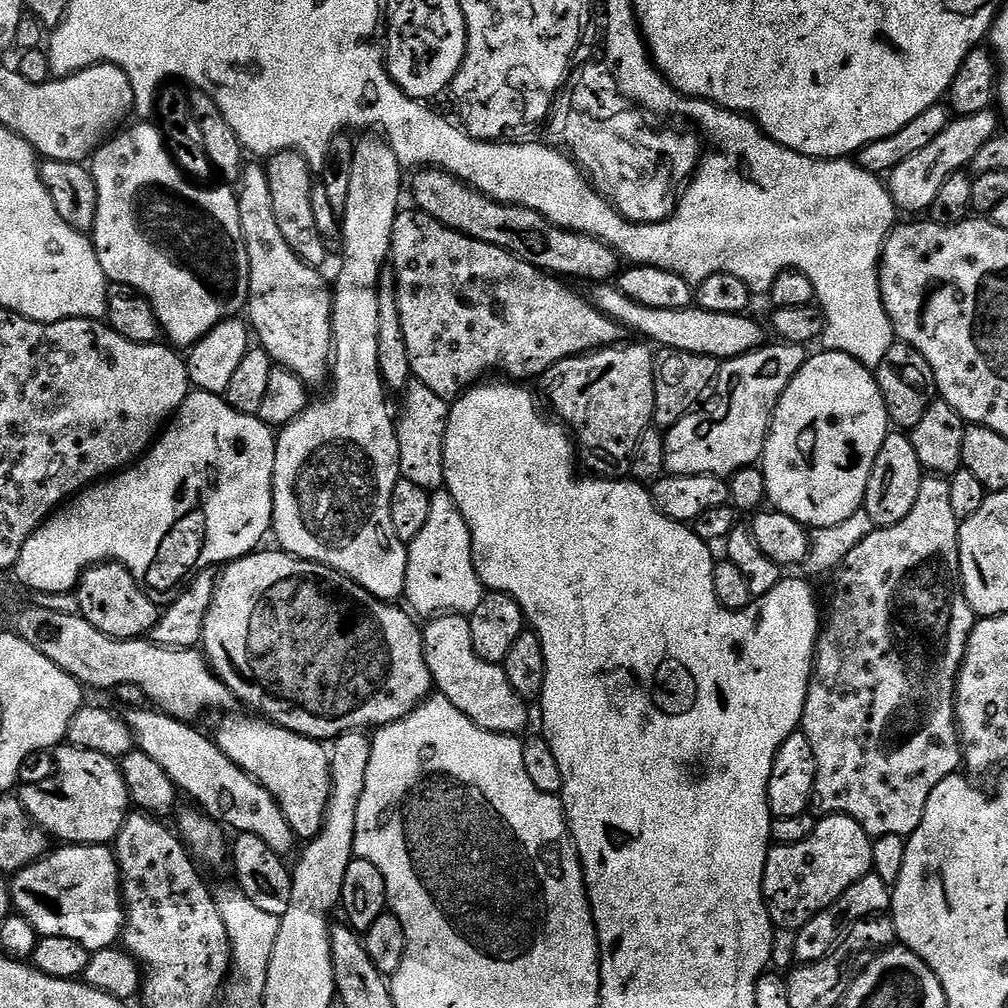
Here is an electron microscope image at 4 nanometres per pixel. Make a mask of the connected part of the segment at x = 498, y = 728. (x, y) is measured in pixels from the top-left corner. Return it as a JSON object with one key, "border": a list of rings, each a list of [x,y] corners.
{"border":[[[455,614],[434,616],[423,625],[422,631],[426,666],[432,675],[435,691],[462,710],[462,714],[466,714],[466,718],[482,730],[503,736],[523,733],[528,724],[529,705],[514,690],[514,686],[510,686],[510,678],[506,678],[501,665],[478,658],[474,638],[470,638],[468,617]]]}

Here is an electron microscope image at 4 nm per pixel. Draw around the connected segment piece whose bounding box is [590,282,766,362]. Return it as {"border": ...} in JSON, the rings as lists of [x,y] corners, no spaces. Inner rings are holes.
{"border":[[[596,282],[591,288],[590,299],[596,309],[618,322],[629,333],[637,332],[640,335],[637,337],[660,348],[706,354],[723,362],[752,352],[755,348],[762,348],[766,343],[763,326],[758,321],[751,320],[751,315],[748,314],[710,314],[710,310],[695,306],[682,310],[654,310],[626,298],[626,294],[622,294],[622,290],[615,283]]]}

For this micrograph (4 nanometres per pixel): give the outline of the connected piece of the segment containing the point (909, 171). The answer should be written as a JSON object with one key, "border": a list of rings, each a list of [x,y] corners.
{"border":[[[992,110],[980,112],[976,116],[953,119],[946,130],[942,130],[942,134],[938,134],[938,138],[930,142],[930,146],[918,150],[918,154],[911,158],[906,158],[906,162],[898,162],[898,166],[894,166],[886,176],[887,190],[897,209],[901,213],[927,213],[934,198],[938,198],[938,190],[942,190],[946,178],[950,178],[950,174],[955,172],[965,171],[971,165],[974,154],[978,154],[978,150],[982,150],[982,146],[986,146],[986,142],[997,135],[996,120],[998,121],[997,113]]]}

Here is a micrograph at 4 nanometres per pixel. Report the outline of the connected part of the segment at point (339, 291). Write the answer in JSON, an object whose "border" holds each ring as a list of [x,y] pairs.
{"border":[[[364,134],[364,136],[355,141],[355,148],[353,150],[353,165],[351,167],[351,179],[350,179],[350,194],[347,195],[347,203],[345,212],[342,215],[342,245],[344,244],[344,265],[340,268],[340,273],[336,276],[336,284],[334,280],[334,287],[332,288],[332,363],[330,365],[330,385],[332,389],[325,394],[321,400],[313,399],[308,405],[308,409],[301,414],[298,418],[294,418],[294,422],[290,422],[285,428],[279,429],[276,436],[276,457],[274,458],[274,478],[272,479],[272,527],[271,531],[276,532],[276,540],[283,551],[288,552],[291,556],[297,556],[303,560],[309,560],[315,564],[324,564],[328,568],[333,568],[342,573],[343,576],[348,576],[354,582],[358,582],[358,586],[362,586],[370,594],[374,594],[374,598],[379,600],[387,600],[389,602],[396,602],[404,595],[404,587],[406,586],[406,562],[408,561],[408,545],[404,544],[398,538],[398,533],[394,531],[394,522],[390,522],[390,497],[394,495],[394,486],[400,481],[401,473],[399,466],[399,442],[397,432],[397,421],[394,419],[394,412],[388,409],[388,396],[389,393],[384,387],[384,380],[380,376],[380,367],[378,366],[378,290],[376,289],[380,284],[380,275],[386,270],[386,265],[390,260],[390,253],[392,251],[392,235],[394,234],[394,218],[398,213],[402,211],[402,204],[400,204],[400,175],[402,175],[402,169],[398,158],[394,154],[394,150],[388,145],[387,140],[379,134]]]}

